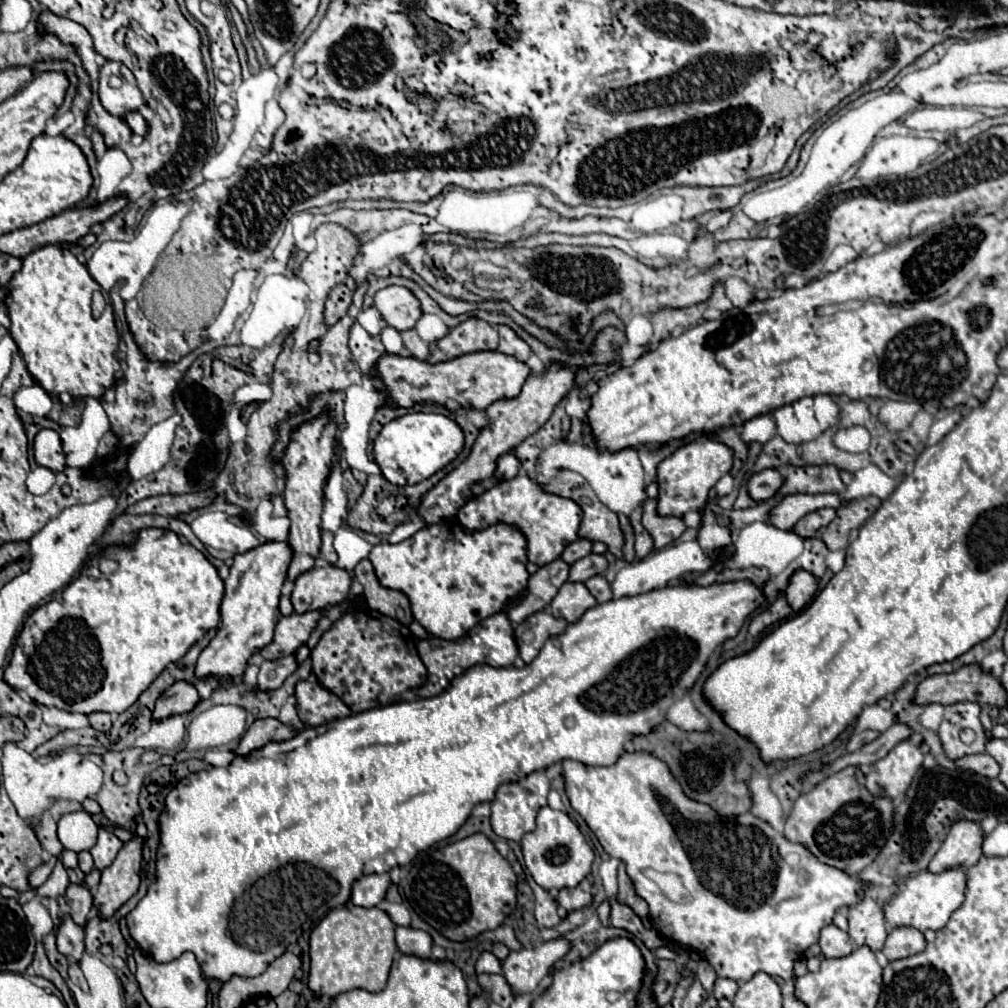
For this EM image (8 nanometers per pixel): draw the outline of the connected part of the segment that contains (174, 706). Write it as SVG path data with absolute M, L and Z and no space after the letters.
M176 681L158 699L154 709L154 719L166 719L166 715L184 715L196 707L200 701L198 691L188 681Z

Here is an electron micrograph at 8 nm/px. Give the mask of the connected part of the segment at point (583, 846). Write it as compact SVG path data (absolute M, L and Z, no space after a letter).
M548 805L538 811L536 829L526 833L520 845L524 851L524 861L528 871L532 873L534 881L544 889L576 887L590 873L592 861L594 861L594 853L588 847L584 835L580 833L578 825L564 811L550 809Z

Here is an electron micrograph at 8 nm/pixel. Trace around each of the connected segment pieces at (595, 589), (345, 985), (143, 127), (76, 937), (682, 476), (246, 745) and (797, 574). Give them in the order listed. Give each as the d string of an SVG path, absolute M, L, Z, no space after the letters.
M594 575L594 577L590 577L584 585L586 585L586 587L588 587L588 591L596 597L596 601L598 601L598 603L606 603L606 601L610 601L610 599L612 599L610 583L608 583L602 575Z
M348 907L330 911L310 935L310 979L308 987L318 995L336 997L354 987L366 991L380 991L386 985L388 971L394 959L396 925L378 907L364 909L362 917L354 915Z
M134 111L134 113L126 115L124 119L126 119L126 123L130 125L132 133L136 133L136 135L146 135L146 131L148 131L148 125L146 125L144 117L142 117L138 111Z
M64 915L62 925L56 933L58 939L58 951L70 959L80 961L82 953L84 953L84 929L80 925L76 925L70 915Z
M702 441L702 443L686 443L678 447L670 457L666 457L658 465L658 485L660 485L660 495L658 495L658 513L660 515L676 515L684 517L684 513L698 509L702 511L706 501L708 501L708 491L716 485L716 481L732 469L732 459L734 451L720 443L720 441Z
M256 719L252 723L252 727L246 731L246 735L242 737L238 749L234 751L236 755L248 755L252 749L258 749L270 741L284 741L284 739L292 739L298 731L290 729L288 725L284 725L278 719Z
M798 569L790 575L790 581L788 581L788 587L786 587L786 597L788 597L788 603L794 611L800 611L804 609L816 595L816 577L804 569Z

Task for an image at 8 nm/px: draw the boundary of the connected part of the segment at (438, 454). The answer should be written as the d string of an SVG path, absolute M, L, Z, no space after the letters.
M408 413L386 423L374 441L374 457L390 483L414 485L444 469L464 447L464 431L440 413Z

